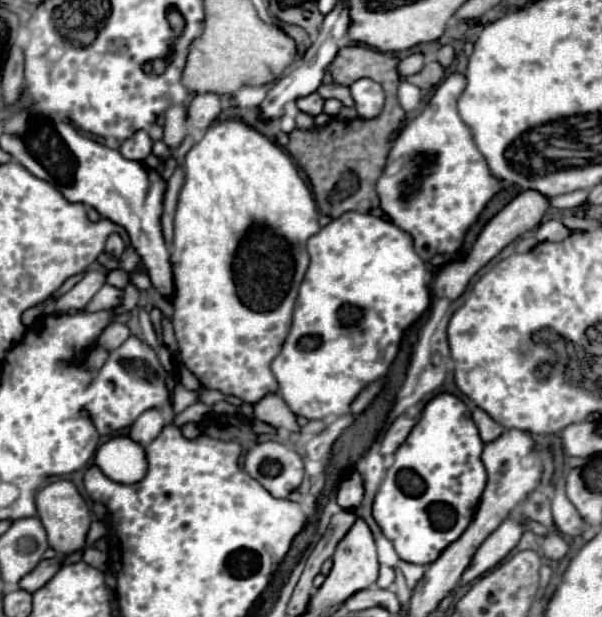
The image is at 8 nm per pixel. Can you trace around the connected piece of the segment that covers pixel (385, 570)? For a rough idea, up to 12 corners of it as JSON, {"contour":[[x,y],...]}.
{"contour":[[382,565],[376,585],[382,589],[394,583],[394,569]]}

